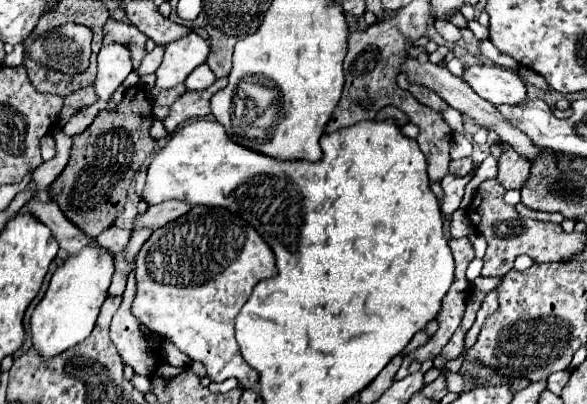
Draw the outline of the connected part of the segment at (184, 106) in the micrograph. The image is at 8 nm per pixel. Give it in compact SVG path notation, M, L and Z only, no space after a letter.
M219 78L215 84L211 84L205 90L189 90L185 92L181 98L177 98L173 102L173 106L169 108L169 116L163 120L163 126L169 134L173 134L173 130L191 118L205 118L211 114L211 106L209 100L215 92L219 92L221 88L227 86L227 78Z

